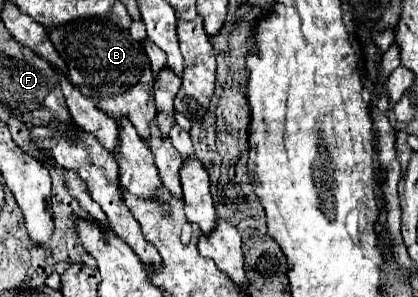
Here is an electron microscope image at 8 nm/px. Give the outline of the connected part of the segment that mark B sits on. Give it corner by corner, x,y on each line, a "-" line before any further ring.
88,16
82,20
74,20
70,24
58,26
54,30
48,32
56,52
62,56
62,60
66,62
68,68
68,78
70,82
86,96
90,96
94,100
94,104
104,110
106,114
110,114
112,118
122,118
126,116
134,128
138,130
142,140
148,140
150,136
150,120
156,118
156,108
154,108
154,98
152,98
152,84
154,84
154,74
150,70
150,62
148,56
142,48
140,42
132,40
130,32
124,28
118,28
118,24
114,24
108,16

